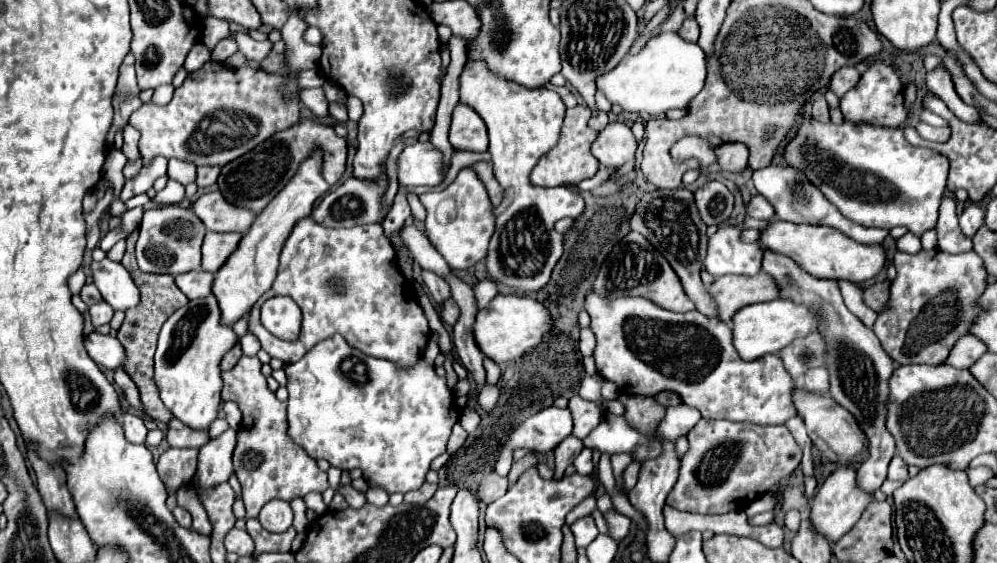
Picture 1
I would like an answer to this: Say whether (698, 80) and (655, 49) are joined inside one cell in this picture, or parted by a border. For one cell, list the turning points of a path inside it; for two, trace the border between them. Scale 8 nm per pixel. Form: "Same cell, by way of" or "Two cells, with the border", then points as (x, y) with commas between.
Same cell, by way of (677, 61)

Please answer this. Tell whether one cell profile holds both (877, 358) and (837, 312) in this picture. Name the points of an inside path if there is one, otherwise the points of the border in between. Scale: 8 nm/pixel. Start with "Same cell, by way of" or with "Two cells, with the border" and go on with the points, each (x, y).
Same cell, by way of (852, 336)

